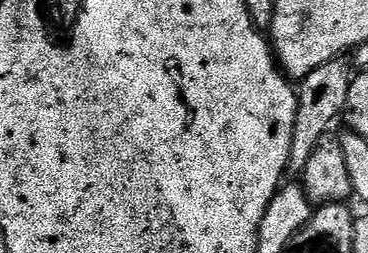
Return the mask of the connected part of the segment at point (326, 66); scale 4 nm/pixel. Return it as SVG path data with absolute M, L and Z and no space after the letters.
M338 59L331 63L323 63L323 67L315 67L315 71L311 71L311 75L300 78L299 92L297 93L297 110L295 111L295 127L293 128L293 134L291 135L291 151L289 152L289 168L288 172L293 175L299 175L303 171L303 167L307 167L307 159L311 159L311 151L315 151L316 145L319 143L319 139L323 139L332 129L329 129L333 125L333 120L340 115L341 112L346 112L347 106L350 104L350 99L347 97L347 91L351 87L351 80L349 81L349 65L348 60Z

